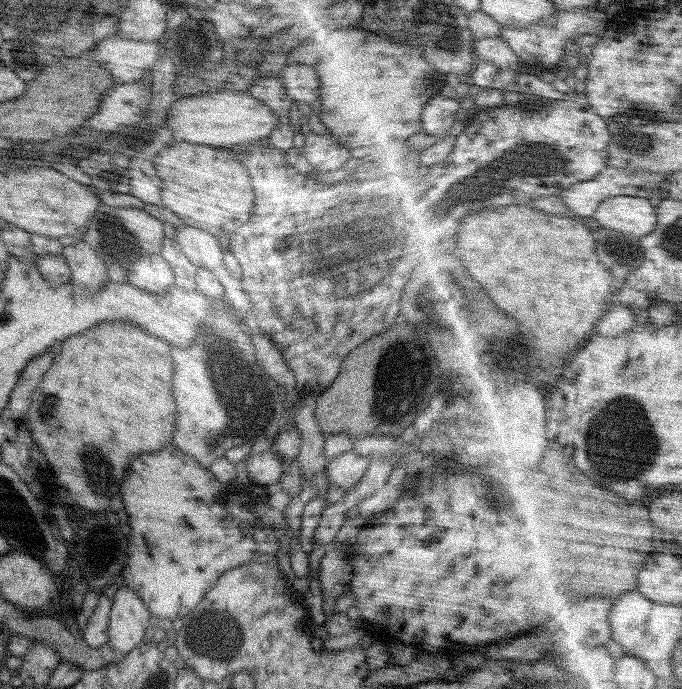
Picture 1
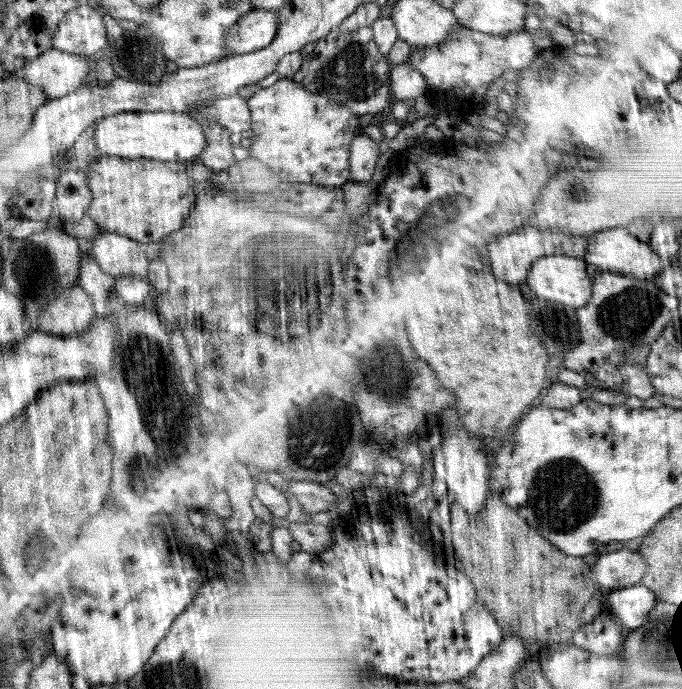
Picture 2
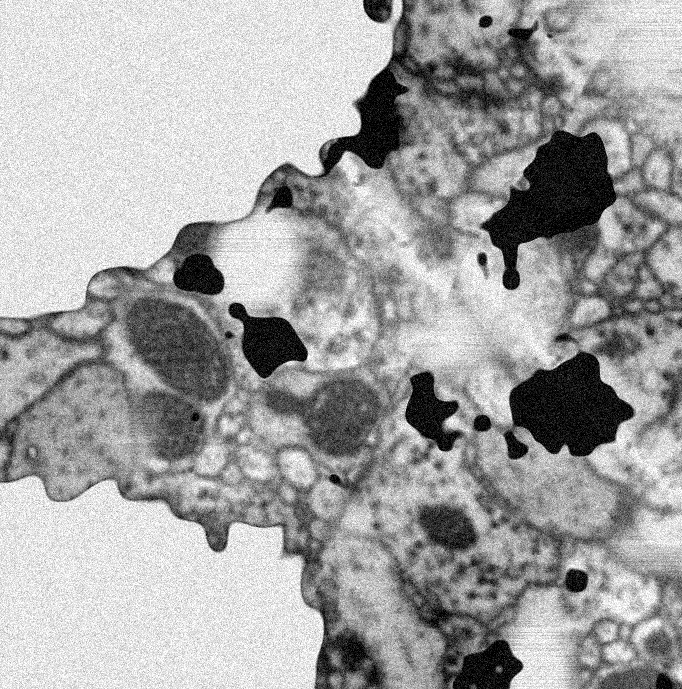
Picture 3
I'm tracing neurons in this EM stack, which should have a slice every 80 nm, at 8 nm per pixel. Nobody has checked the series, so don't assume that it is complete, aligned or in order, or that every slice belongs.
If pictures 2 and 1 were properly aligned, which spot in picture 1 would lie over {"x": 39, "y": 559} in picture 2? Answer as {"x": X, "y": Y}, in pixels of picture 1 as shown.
{"x": 97, "y": 479}

